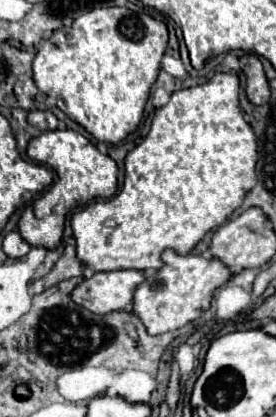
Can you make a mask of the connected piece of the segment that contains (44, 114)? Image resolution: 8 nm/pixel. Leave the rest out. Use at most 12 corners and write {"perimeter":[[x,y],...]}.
{"perimeter":[[51,110],[29,112],[29,124],[39,130],[57,130]]}

